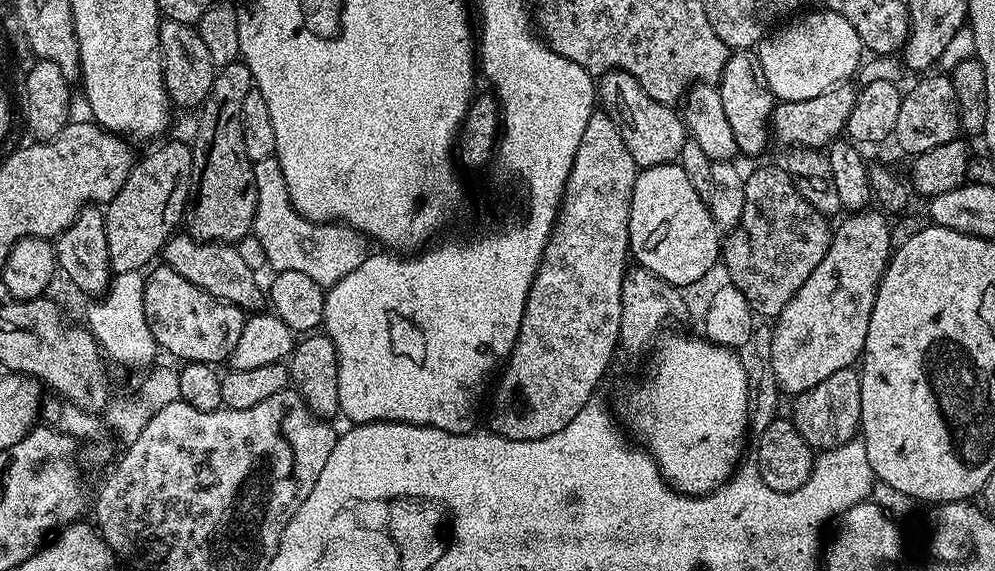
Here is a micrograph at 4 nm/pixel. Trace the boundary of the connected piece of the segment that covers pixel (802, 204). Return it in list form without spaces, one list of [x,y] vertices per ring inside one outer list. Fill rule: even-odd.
[[[762,166],[745,177],[745,205],[739,226],[729,229],[721,243],[721,261],[729,274],[729,281],[745,295],[755,315],[775,318],[798,292],[798,288],[822,262],[832,244],[833,229],[829,219],[802,198],[796,184],[783,167]]]

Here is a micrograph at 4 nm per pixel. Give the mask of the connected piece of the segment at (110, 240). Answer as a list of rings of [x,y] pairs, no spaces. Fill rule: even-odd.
[[[172,140],[169,144],[161,146],[157,152],[149,154],[145,160],[137,159],[133,163],[130,174],[126,178],[126,182],[122,186],[122,190],[118,190],[118,194],[114,194],[114,198],[109,200],[106,207],[103,209],[104,214],[104,225],[106,226],[106,246],[110,250],[110,266],[112,267],[113,273],[118,272],[140,272],[141,270],[147,269],[149,265],[153,263],[152,259],[159,257],[164,250],[164,243],[166,243],[171,236],[177,235],[179,226],[181,227],[182,221],[186,216],[186,209],[190,203],[190,193],[192,190],[192,149],[187,143],[184,144],[180,140]]]

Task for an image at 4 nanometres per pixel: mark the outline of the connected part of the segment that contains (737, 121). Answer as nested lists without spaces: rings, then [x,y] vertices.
[[[736,50],[731,53],[718,81],[722,107],[726,110],[726,119],[730,122],[730,130],[734,130],[734,142],[737,153],[745,152],[748,156],[756,156],[770,144],[770,125],[774,97],[768,88],[766,78],[762,74],[760,59],[755,51]]]

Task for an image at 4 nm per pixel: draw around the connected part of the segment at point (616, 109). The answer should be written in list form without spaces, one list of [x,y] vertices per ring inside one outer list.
[[[613,70],[603,73],[598,80],[598,100],[622,131],[626,148],[639,169],[679,159],[682,146],[688,139],[683,117],[671,105],[657,102],[646,94],[629,72]]]

